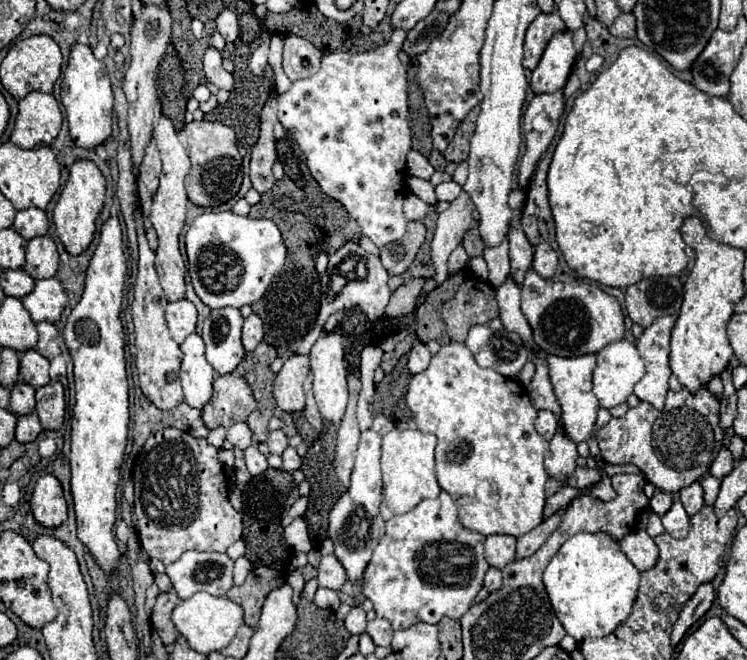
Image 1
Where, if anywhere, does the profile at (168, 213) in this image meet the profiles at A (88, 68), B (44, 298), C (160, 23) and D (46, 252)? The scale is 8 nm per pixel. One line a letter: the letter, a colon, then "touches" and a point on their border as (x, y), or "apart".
A: apart
B: apart
C: touches (153, 127)
D: apart

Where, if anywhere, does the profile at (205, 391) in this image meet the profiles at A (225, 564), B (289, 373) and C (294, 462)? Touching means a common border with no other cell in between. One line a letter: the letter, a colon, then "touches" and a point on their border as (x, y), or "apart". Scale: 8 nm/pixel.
A: apart
B: apart
C: apart

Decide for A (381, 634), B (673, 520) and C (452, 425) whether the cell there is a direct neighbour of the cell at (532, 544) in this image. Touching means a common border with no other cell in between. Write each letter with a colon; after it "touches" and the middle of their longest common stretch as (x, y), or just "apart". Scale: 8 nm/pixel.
A: apart
B: apart
C: touches (531, 529)

